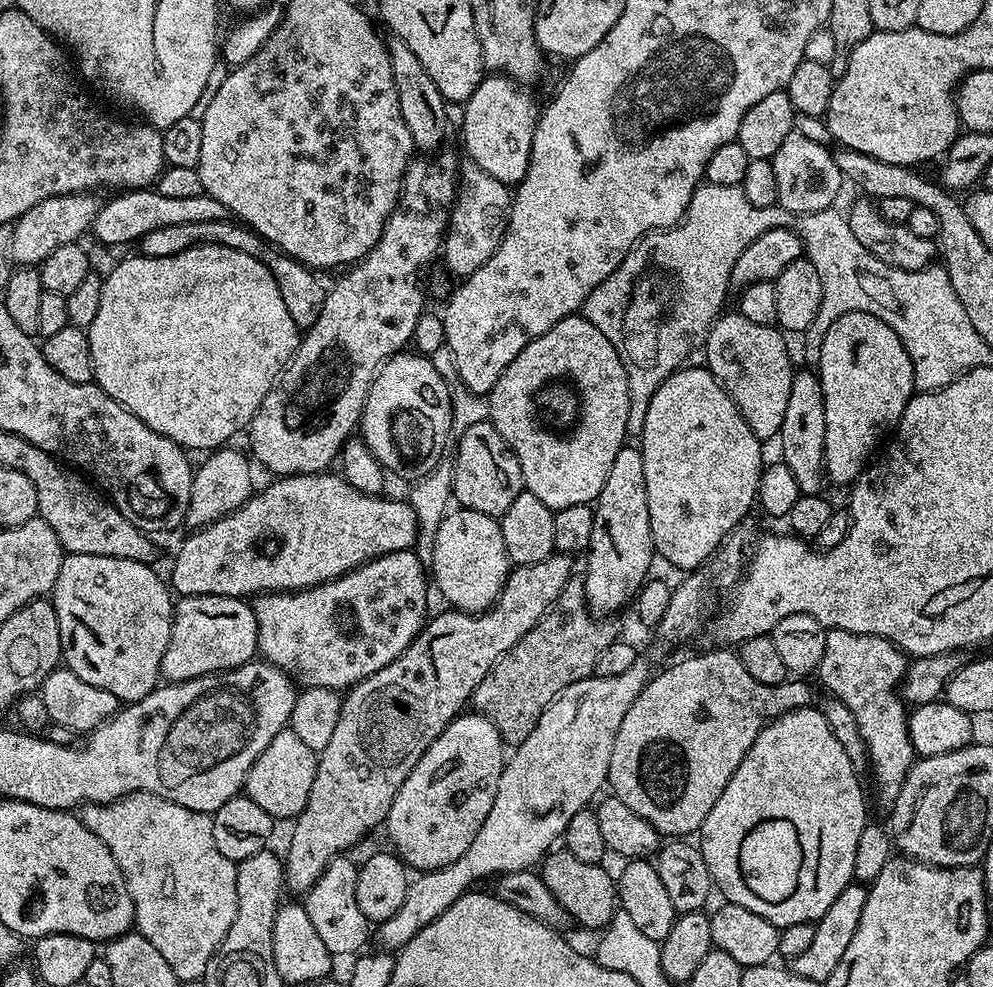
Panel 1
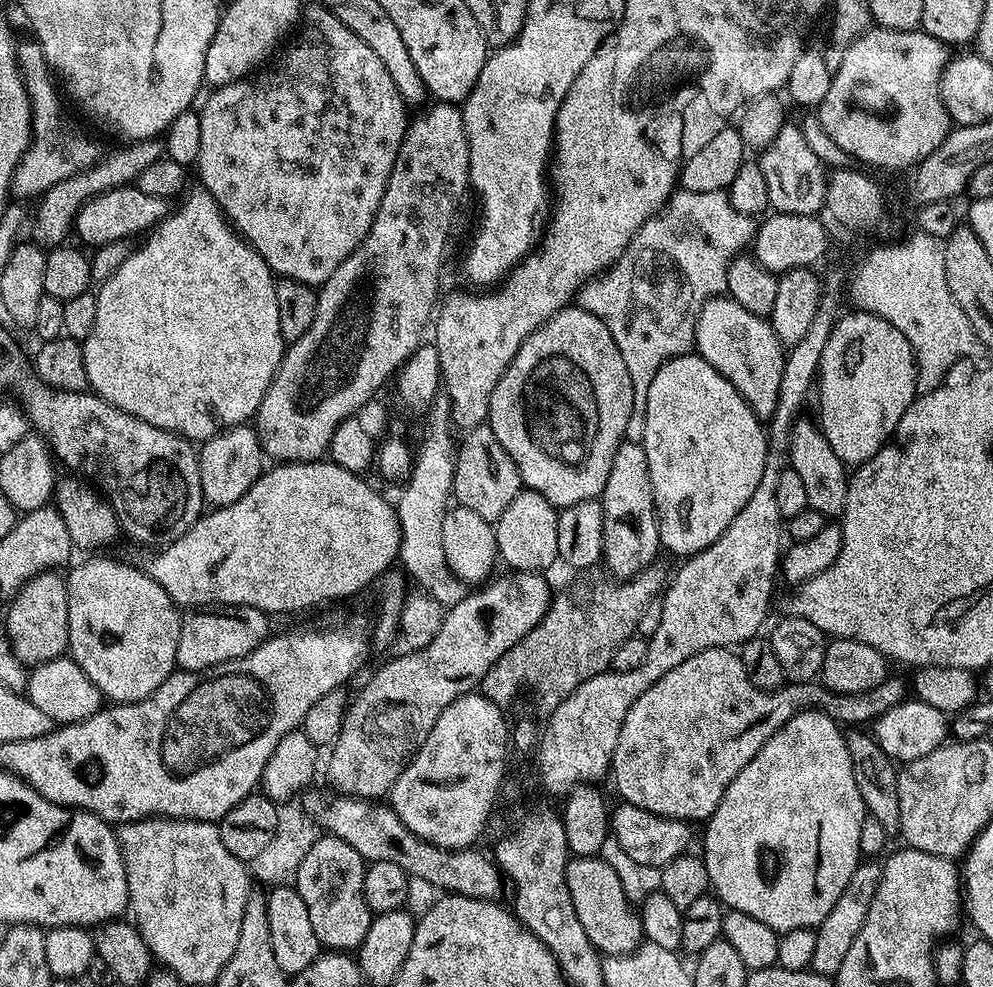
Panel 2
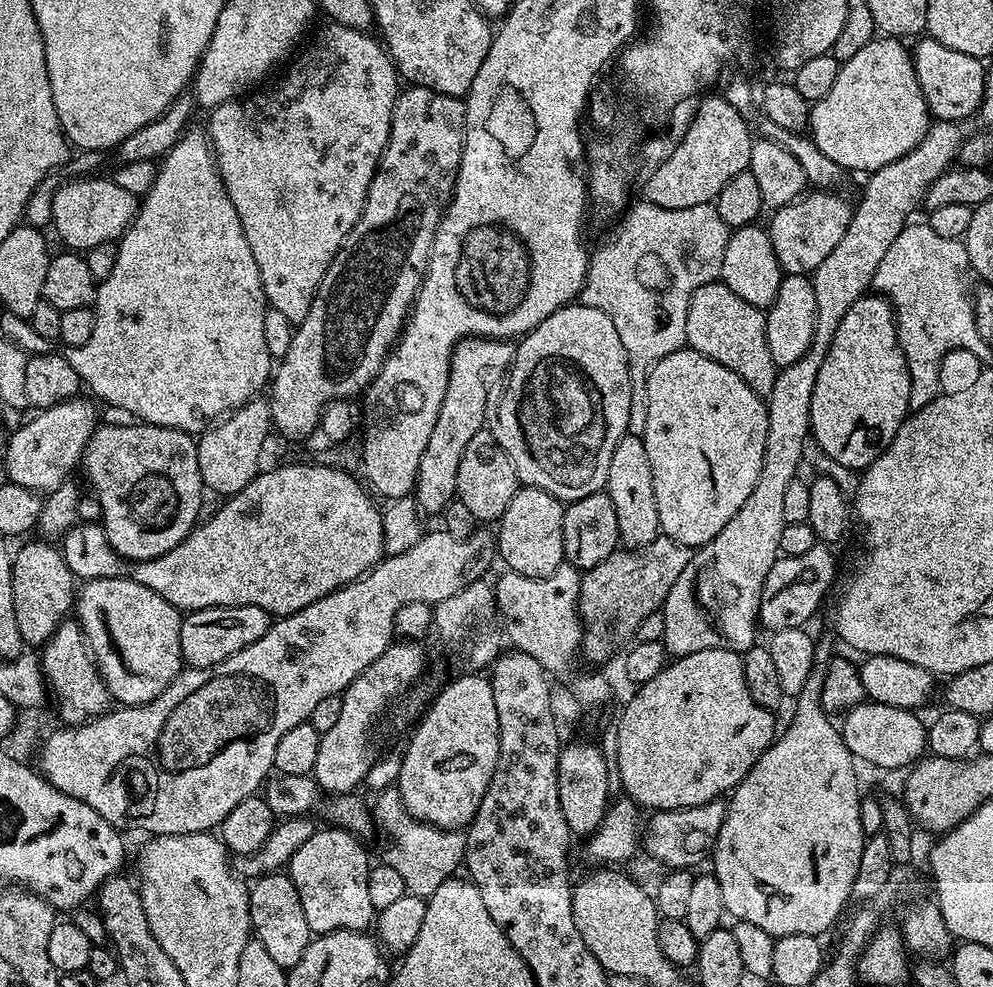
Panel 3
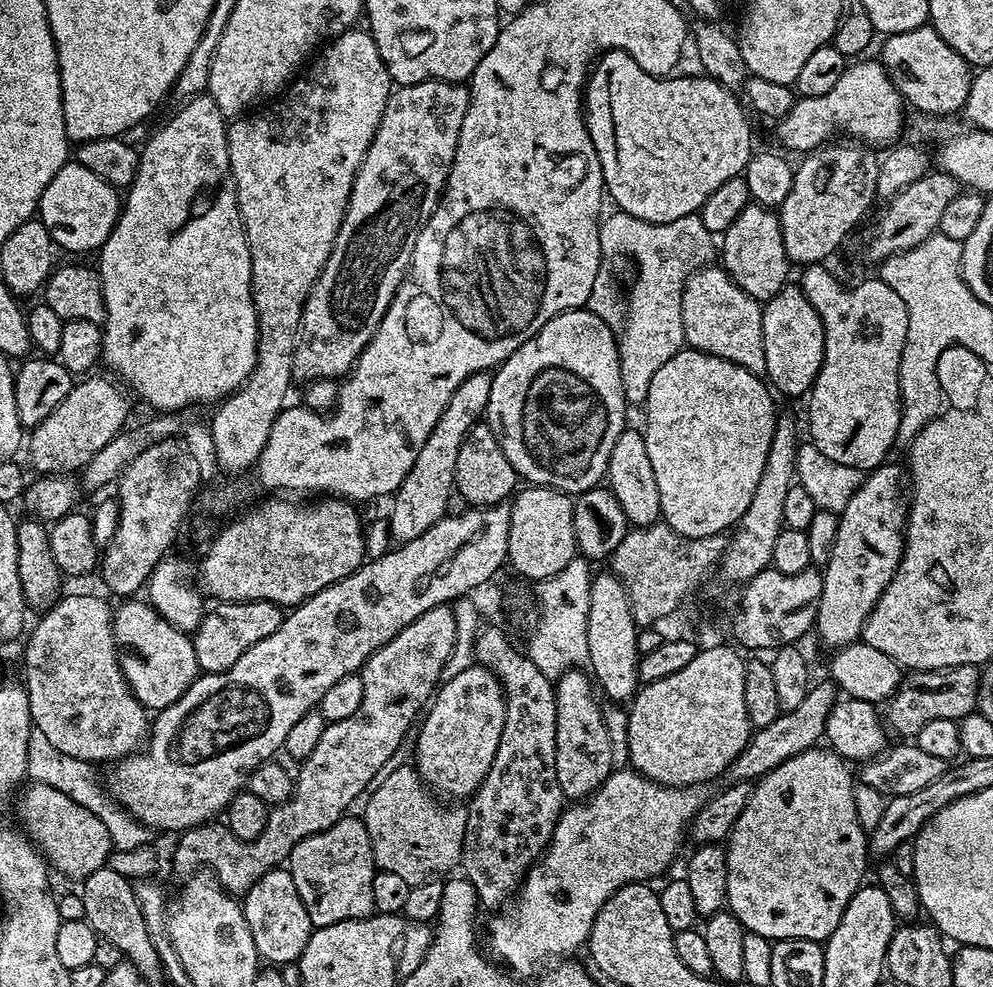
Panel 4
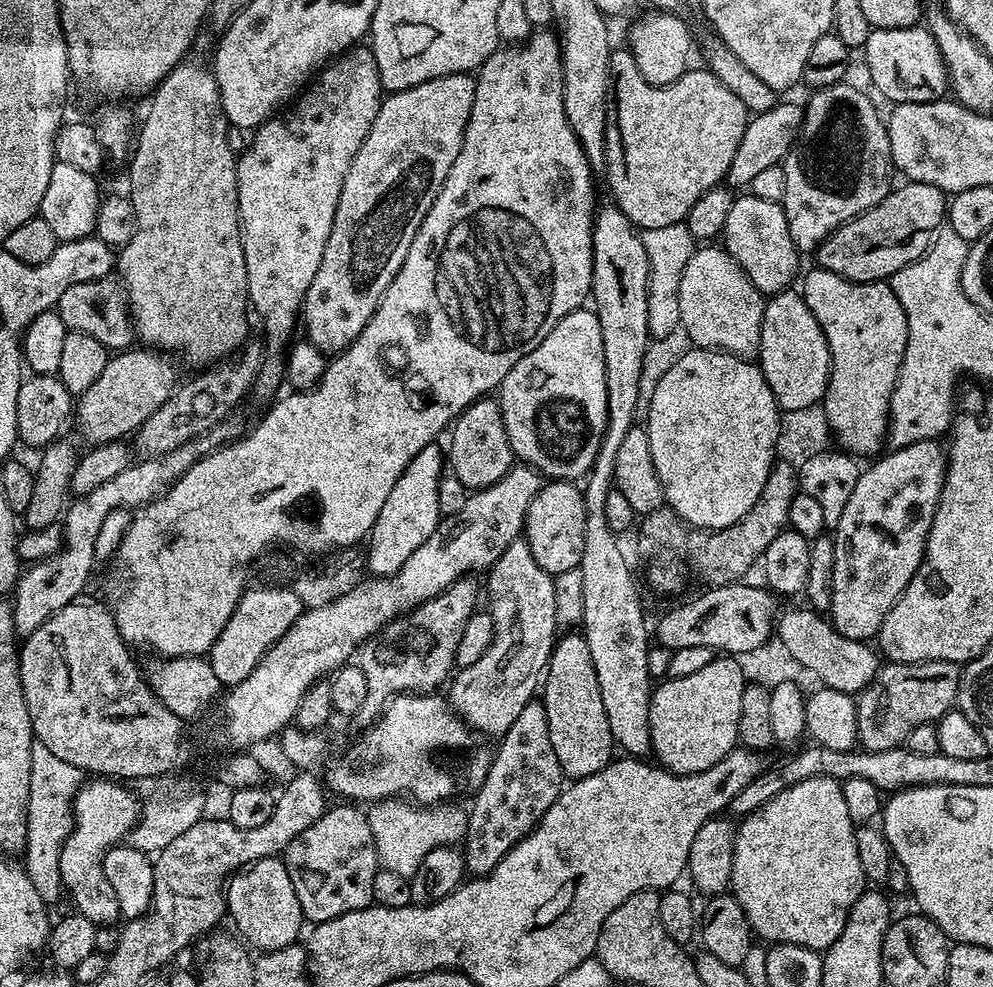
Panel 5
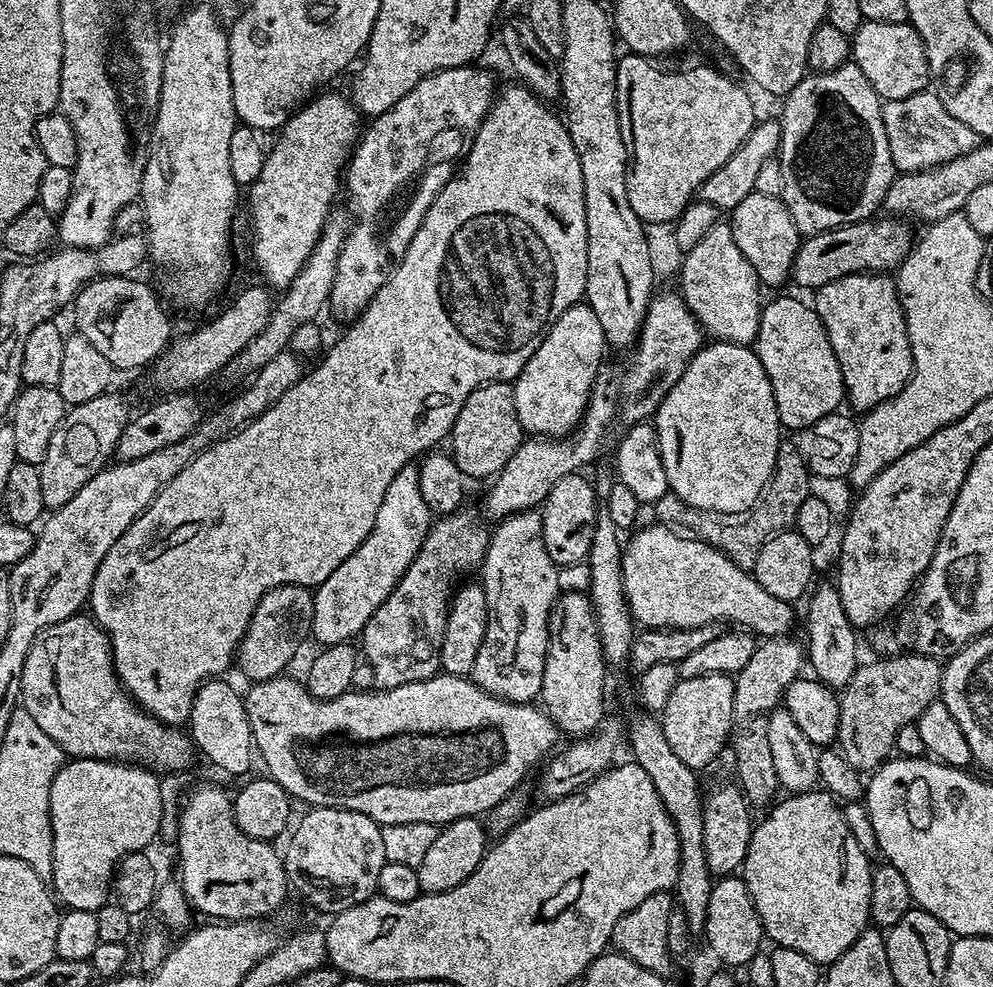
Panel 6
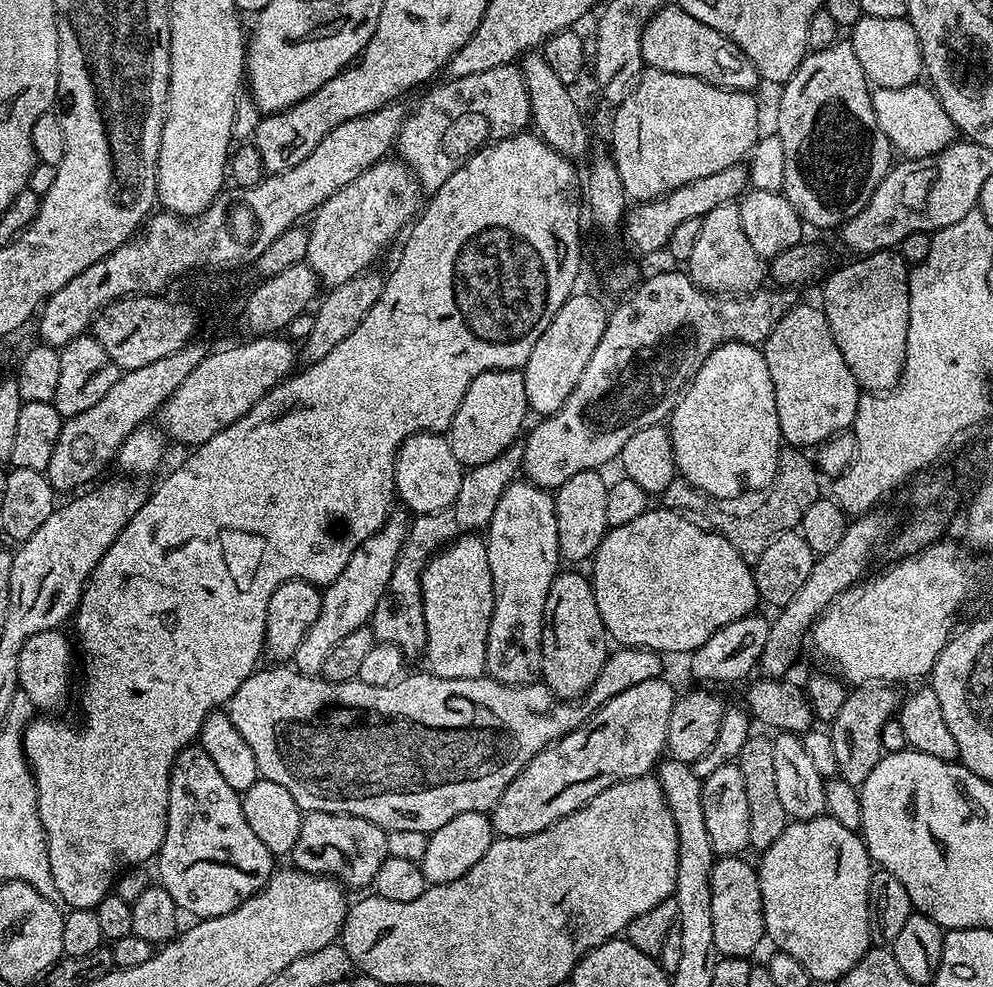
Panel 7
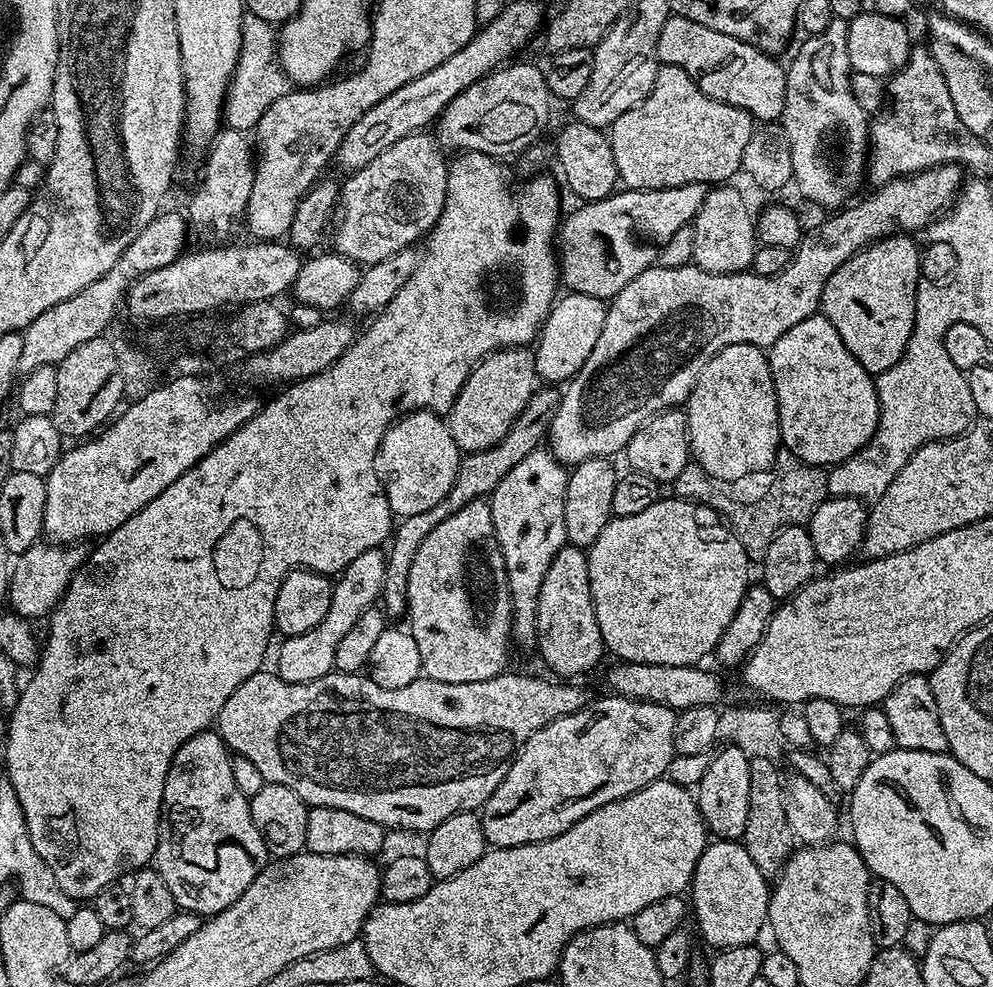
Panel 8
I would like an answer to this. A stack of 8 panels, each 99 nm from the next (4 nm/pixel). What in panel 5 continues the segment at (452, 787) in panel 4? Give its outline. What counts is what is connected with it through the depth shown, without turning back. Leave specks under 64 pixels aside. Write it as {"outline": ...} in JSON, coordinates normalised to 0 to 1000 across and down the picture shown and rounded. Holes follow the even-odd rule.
{"outline":[[[527,545],[514,549],[514,553],[506,557],[506,565],[502,565],[502,569],[497,569],[494,575],[490,576],[490,584],[489,608],[491,604],[492,610],[495,611],[493,619],[497,630],[495,649],[485,663],[485,667],[468,672],[458,682],[454,690],[455,698],[449,701],[449,705],[455,718],[471,737],[478,738],[488,747],[503,748],[510,744],[510,740],[514,740],[514,736],[518,736],[518,727],[522,727],[522,723],[526,723],[526,719],[537,712],[539,705],[536,704],[539,701],[541,704],[552,676],[552,668],[556,666],[556,659],[562,647],[559,620],[560,590],[556,583],[546,578],[546,573],[542,573],[542,569],[538,569],[538,561],[534,557],[532,548]]]}

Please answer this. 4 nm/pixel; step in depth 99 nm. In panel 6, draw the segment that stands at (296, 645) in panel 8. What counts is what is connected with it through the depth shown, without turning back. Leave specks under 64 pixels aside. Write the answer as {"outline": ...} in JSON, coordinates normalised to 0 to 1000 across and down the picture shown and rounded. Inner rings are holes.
{"outline":[[[418,469],[405,472],[405,476],[397,480],[385,505],[385,513],[381,513],[381,525],[377,525],[377,533],[373,541],[369,541],[365,553],[361,553],[328,590],[317,593],[312,644],[315,649],[319,648],[319,653],[344,652],[362,645],[369,630],[373,630],[373,622],[389,610],[405,582],[409,582],[413,569],[417,569],[421,557],[425,557],[425,549],[435,535],[437,520],[429,513],[429,505],[425,505],[422,483],[423,475]]]}

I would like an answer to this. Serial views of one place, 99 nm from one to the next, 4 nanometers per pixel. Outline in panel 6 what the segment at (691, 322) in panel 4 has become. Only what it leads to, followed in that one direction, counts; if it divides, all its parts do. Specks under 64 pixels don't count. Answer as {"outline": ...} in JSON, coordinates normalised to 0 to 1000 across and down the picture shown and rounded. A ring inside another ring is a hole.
{"outline":[[[736,226],[721,227],[719,233],[715,233],[715,237],[711,237],[711,241],[707,241],[707,245],[703,245],[688,262],[683,295],[706,332],[718,345],[756,350],[765,329],[767,289],[751,257],[743,253]]]}

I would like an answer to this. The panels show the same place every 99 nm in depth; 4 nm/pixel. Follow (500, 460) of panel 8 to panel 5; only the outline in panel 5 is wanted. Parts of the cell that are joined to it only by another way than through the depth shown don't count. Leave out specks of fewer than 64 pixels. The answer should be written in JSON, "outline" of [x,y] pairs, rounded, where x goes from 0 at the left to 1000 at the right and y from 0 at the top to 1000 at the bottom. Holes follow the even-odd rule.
{"outline":[[[478,583],[467,584],[458,588],[452,596],[445,598],[443,602],[425,610],[420,616],[415,616],[405,624],[400,624],[384,640],[379,641],[373,648],[367,649],[361,661],[361,669],[366,674],[369,683],[369,711],[367,712],[366,724],[382,726],[387,720],[392,709],[397,705],[411,702],[431,703],[439,697],[447,688],[450,690],[456,684],[461,670],[461,650],[465,650],[465,638],[469,638],[469,630],[475,621],[480,619],[479,607],[484,607],[485,592]]]}

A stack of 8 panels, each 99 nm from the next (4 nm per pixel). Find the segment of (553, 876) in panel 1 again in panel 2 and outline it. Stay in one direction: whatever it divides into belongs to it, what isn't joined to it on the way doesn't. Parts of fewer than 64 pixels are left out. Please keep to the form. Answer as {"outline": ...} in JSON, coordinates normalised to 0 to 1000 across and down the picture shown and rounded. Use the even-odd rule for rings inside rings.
{"outline":[[[582,867],[573,870],[570,877],[570,898],[574,902],[574,914],[578,914],[578,926],[590,942],[590,950],[608,969],[626,969],[645,959],[649,943],[645,937],[645,925],[632,921],[632,904],[628,892],[616,875],[604,867]]]}

